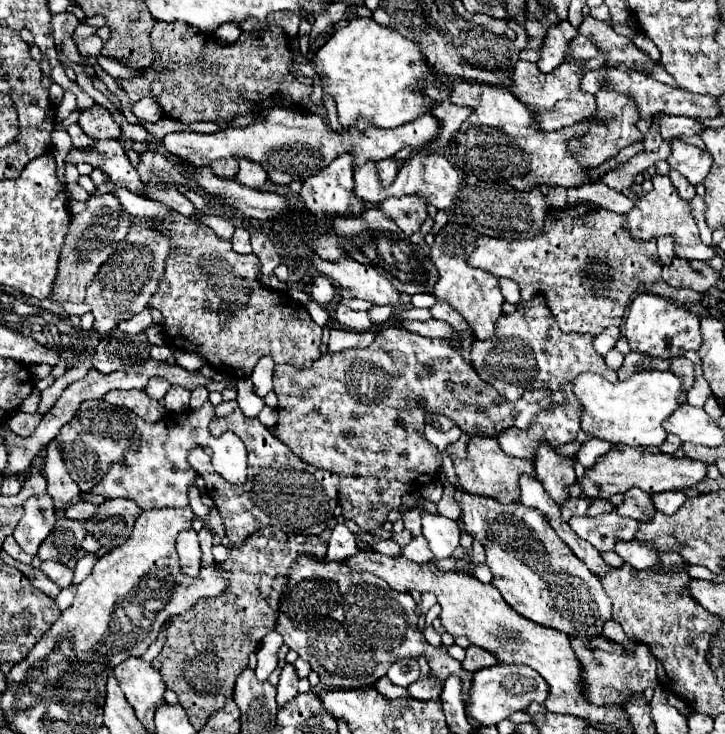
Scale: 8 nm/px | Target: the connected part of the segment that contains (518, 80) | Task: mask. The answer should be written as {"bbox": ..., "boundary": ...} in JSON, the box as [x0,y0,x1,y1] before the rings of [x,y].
{"bbox":[512,61,596,131],"boundary":[[[520,61],[512,69],[512,93],[536,111],[540,119],[536,119],[538,127],[544,131],[558,131],[564,127],[572,127],[574,123],[586,121],[596,113],[596,97],[592,93],[582,91],[580,81],[584,75],[584,63],[582,61],[566,61],[562,67],[556,67],[556,71],[542,73],[536,63]]]}

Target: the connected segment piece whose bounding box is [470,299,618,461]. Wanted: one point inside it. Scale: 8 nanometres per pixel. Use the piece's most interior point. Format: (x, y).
(528, 350)

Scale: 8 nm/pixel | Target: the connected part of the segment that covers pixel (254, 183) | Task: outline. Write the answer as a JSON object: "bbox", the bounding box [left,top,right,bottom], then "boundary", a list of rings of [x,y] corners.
{"bbox":[236,159,266,189],"boundary":[[[238,159],[238,163],[240,163],[240,169],[236,175],[236,181],[246,187],[262,189],[262,185],[266,183],[266,171],[260,167],[260,163],[250,159]]]}

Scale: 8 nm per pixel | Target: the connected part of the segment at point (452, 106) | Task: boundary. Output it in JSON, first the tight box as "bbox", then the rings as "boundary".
{"bbox":[426,101,470,151],"boundary":[[[442,101],[438,107],[432,107],[430,111],[432,115],[436,115],[436,119],[444,121],[444,139],[440,139],[440,143],[436,143],[436,147],[426,147],[428,151],[436,151],[438,147],[444,147],[460,129],[460,125],[468,119],[470,115],[470,107],[460,107],[452,101]]]}

